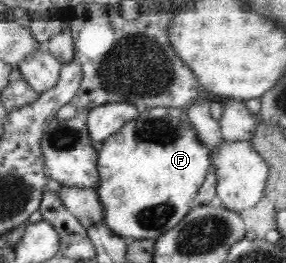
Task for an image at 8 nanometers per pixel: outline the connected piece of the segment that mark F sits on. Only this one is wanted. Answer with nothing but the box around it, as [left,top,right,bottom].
[96,107,210,241]

